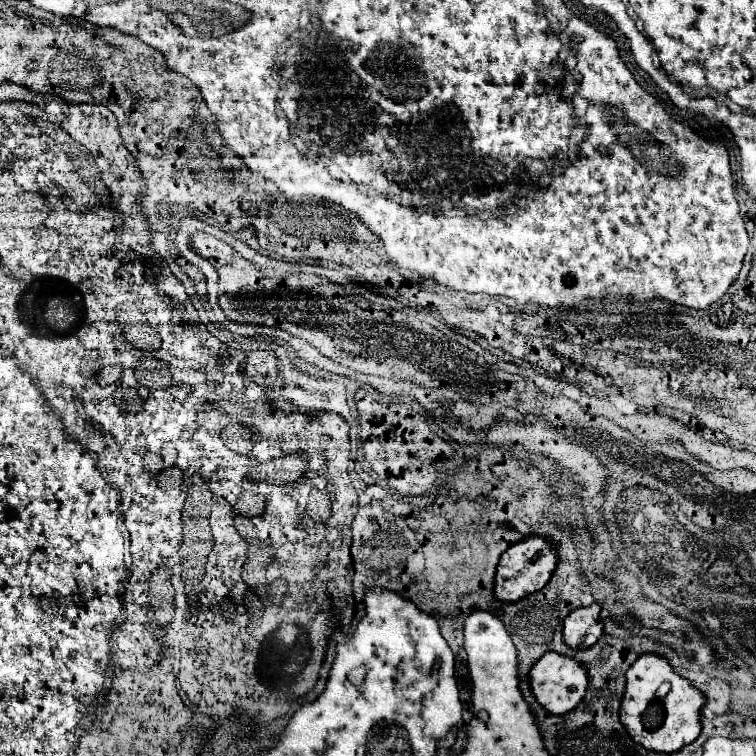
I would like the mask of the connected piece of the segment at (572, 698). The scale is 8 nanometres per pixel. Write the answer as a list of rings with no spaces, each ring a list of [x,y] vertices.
[[[546,652],[530,670],[532,692],[534,692],[536,700],[552,714],[566,714],[570,710],[574,710],[582,702],[582,698],[588,690],[588,684],[590,684],[588,668],[584,664],[580,664],[578,660],[558,654],[558,652]]]

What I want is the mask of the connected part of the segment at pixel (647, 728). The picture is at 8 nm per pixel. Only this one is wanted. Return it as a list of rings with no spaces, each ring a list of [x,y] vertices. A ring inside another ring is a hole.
[[[640,654],[638,660],[626,672],[626,690],[620,708],[620,720],[626,726],[634,742],[654,752],[676,752],[686,744],[692,744],[700,734],[700,710],[706,704],[706,696],[692,686],[686,678],[678,676],[668,658],[660,654]],[[670,682],[670,692],[664,698],[656,698],[660,684]]]

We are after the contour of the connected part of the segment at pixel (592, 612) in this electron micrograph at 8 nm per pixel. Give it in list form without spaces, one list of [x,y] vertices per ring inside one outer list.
[[[592,604],[588,608],[572,610],[564,620],[564,640],[574,648],[592,646],[604,632],[604,624],[600,622],[600,604]]]

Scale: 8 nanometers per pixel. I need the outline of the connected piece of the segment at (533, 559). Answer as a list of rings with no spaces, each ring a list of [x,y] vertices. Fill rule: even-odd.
[[[526,536],[524,540],[512,544],[502,554],[502,558],[498,562],[498,570],[496,570],[494,594],[502,602],[516,602],[532,592],[542,590],[550,582],[556,566],[558,566],[558,546],[552,544],[544,536]]]

